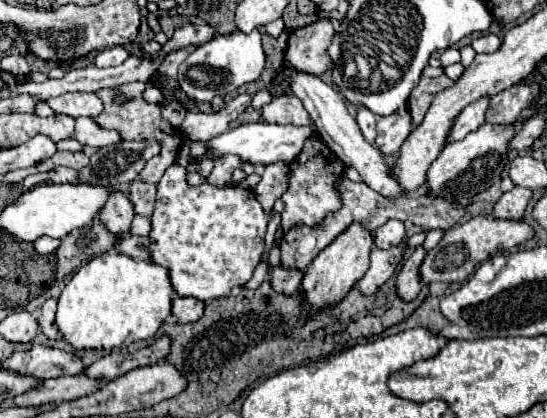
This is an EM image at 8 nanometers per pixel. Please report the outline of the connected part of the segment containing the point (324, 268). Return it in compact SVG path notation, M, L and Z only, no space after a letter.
M353 222L329 246L325 246L317 254L313 264L305 270L305 276L303 276L301 286L303 286L303 294L307 298L307 306L321 308L321 306L339 302L345 296L345 292L349 292L349 288L353 288L361 280L361 276L367 272L371 246L373 246L373 234L359 222Z

